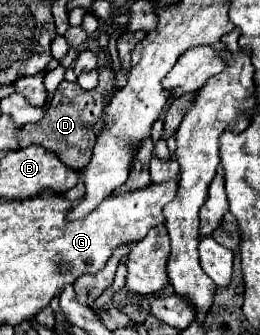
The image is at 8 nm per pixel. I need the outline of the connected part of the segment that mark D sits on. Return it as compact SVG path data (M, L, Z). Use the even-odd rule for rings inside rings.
M102 66L100 76L98 76L98 86L94 90L82 90L76 82L60 82L58 90L54 92L48 110L44 114L44 118L36 124L26 124L20 128L18 132L18 144L20 148L26 148L30 144L40 144L44 148L50 148L54 154L58 154L58 158L62 158L66 164L70 164L74 170L80 170L82 164L86 164L86 160L90 160L90 148L94 142L94 122L100 118L102 108L106 104L106 98L110 98L114 94L116 86L116 76L112 72L112 68Z

